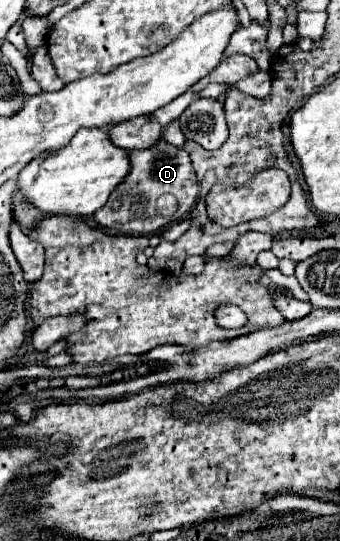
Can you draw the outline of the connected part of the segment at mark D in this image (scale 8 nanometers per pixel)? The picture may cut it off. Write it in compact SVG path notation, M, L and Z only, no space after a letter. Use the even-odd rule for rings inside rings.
M158 140L150 148L126 150L126 154L130 160L130 172L112 190L106 206L94 214L96 222L104 228L114 228L118 232L138 236L148 236L150 232L166 228L170 222L180 222L198 198L198 180L186 150L176 148L166 140Z

